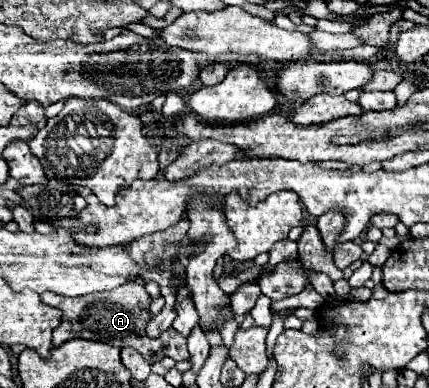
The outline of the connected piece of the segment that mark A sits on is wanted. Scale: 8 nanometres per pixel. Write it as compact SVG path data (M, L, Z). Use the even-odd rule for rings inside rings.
M126 282L112 292L78 296L78 298L46 294L46 304L62 310L62 324L54 330L52 342L54 342L54 346L60 346L72 338L86 338L86 340L94 340L94 342L108 342L108 344L114 344L116 348L130 346L130 348L138 350L150 364L162 360L164 356L170 356L176 362L188 360L190 354L187 339L178 332L174 332L174 328L168 328L158 338L146 336L150 302L152 302L152 298L148 296L148 292L144 292L144 284L136 284L136 282ZM100 296L102 296L102 302L96 302Z

